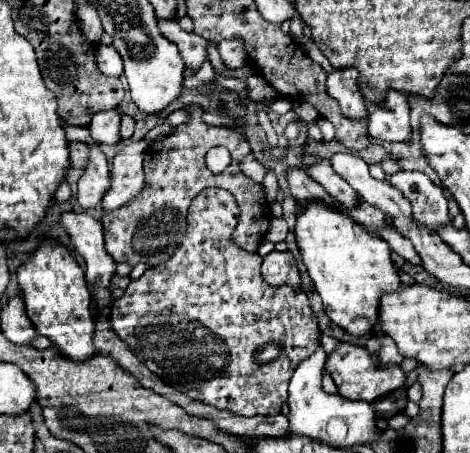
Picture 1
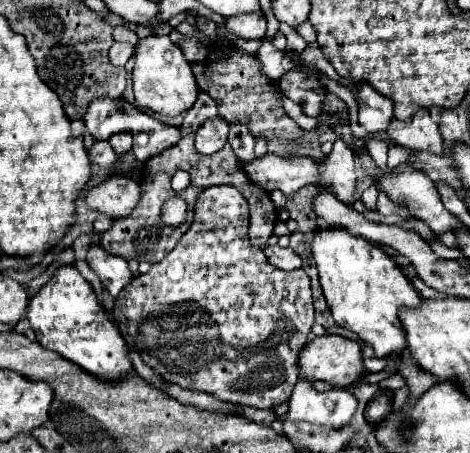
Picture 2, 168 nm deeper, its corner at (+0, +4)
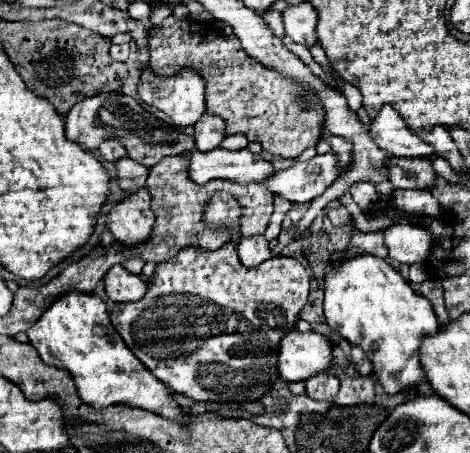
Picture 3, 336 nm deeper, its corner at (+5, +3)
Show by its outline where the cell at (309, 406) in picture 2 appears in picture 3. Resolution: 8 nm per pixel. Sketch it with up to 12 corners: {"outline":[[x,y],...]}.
{"outline":[[332,369],[314,373],[306,395],[314,401],[334,401],[340,379]]}

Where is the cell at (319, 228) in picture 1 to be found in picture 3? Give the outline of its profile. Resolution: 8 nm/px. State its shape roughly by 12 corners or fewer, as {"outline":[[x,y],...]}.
{"outline":[[384,259],[326,269],[326,323],[388,395],[424,379],[430,301]]}

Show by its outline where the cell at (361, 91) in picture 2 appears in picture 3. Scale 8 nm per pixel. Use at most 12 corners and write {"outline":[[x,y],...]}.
{"outline":[[392,107],[380,109],[370,137],[390,155],[426,159],[434,147]]}

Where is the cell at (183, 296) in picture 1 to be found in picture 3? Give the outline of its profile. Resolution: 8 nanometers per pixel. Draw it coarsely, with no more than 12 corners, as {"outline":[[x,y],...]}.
{"outline":[[240,207],[204,217],[218,251],[156,267],[110,321],[174,393],[258,401],[310,277],[244,267]]}

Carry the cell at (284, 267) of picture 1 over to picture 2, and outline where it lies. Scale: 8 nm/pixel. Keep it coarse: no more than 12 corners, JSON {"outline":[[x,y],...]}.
{"outline":[[265,246],[269,262],[285,272],[301,268],[291,248]]}

